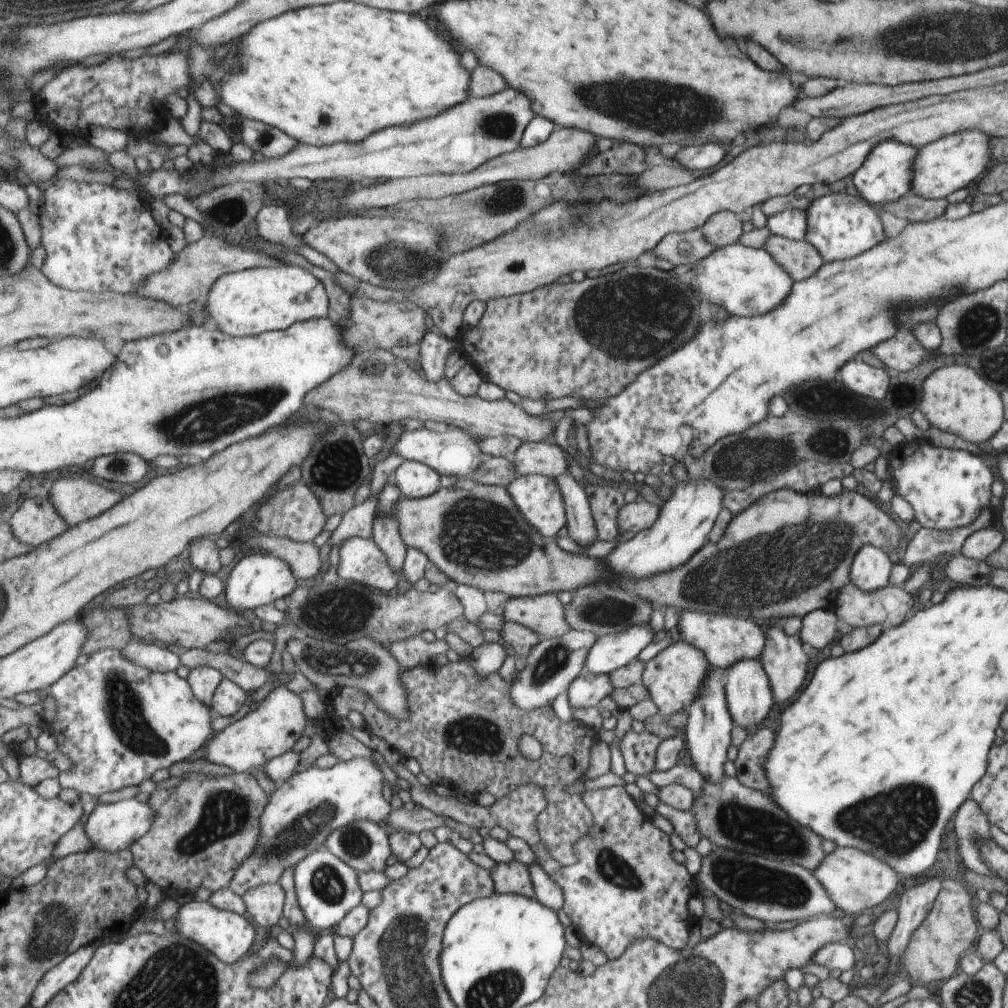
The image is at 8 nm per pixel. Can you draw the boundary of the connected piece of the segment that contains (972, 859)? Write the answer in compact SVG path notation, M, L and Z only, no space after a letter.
M971 796L961 804L960 808L957 808L956 816L953 818L953 832L957 840L956 849L963 866L983 876L995 876L983 864L979 854L979 842L990 838L988 820Z

